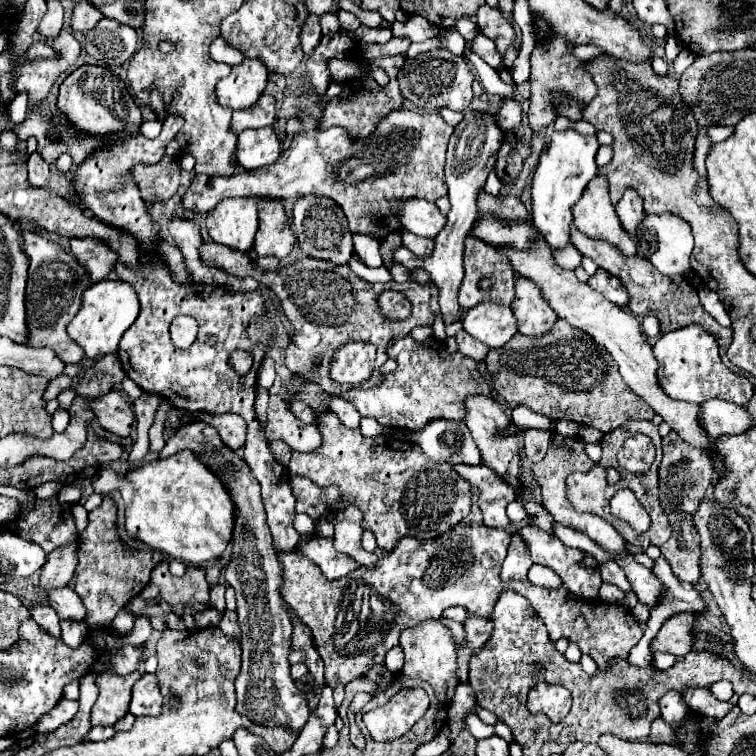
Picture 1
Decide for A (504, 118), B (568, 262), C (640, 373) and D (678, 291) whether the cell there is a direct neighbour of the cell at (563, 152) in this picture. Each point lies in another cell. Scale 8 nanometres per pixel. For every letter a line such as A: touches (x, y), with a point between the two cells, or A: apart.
A: apart
B: touches (560, 248)
C: touches (544, 238)
D: touches (569, 234)

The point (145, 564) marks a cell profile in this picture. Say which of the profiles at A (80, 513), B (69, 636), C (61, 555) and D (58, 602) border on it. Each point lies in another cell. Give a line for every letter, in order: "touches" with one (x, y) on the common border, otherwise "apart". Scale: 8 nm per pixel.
A: touches (87, 523)
B: touches (87, 625)
C: touches (77, 558)
D: touches (81, 602)

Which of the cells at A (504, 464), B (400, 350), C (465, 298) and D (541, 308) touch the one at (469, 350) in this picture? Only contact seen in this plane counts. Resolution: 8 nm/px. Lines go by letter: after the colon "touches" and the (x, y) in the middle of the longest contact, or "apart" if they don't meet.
A: apart
B: touches (467, 356)
C: apart
D: apart

